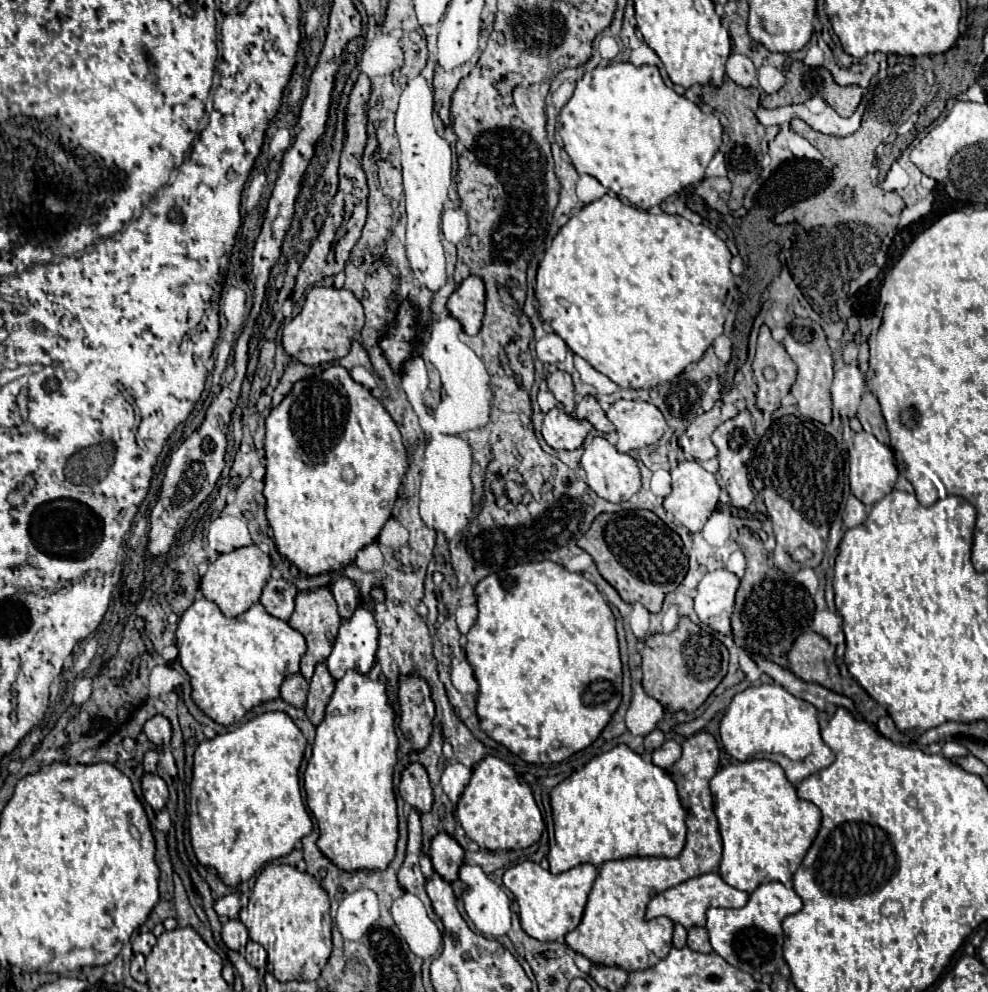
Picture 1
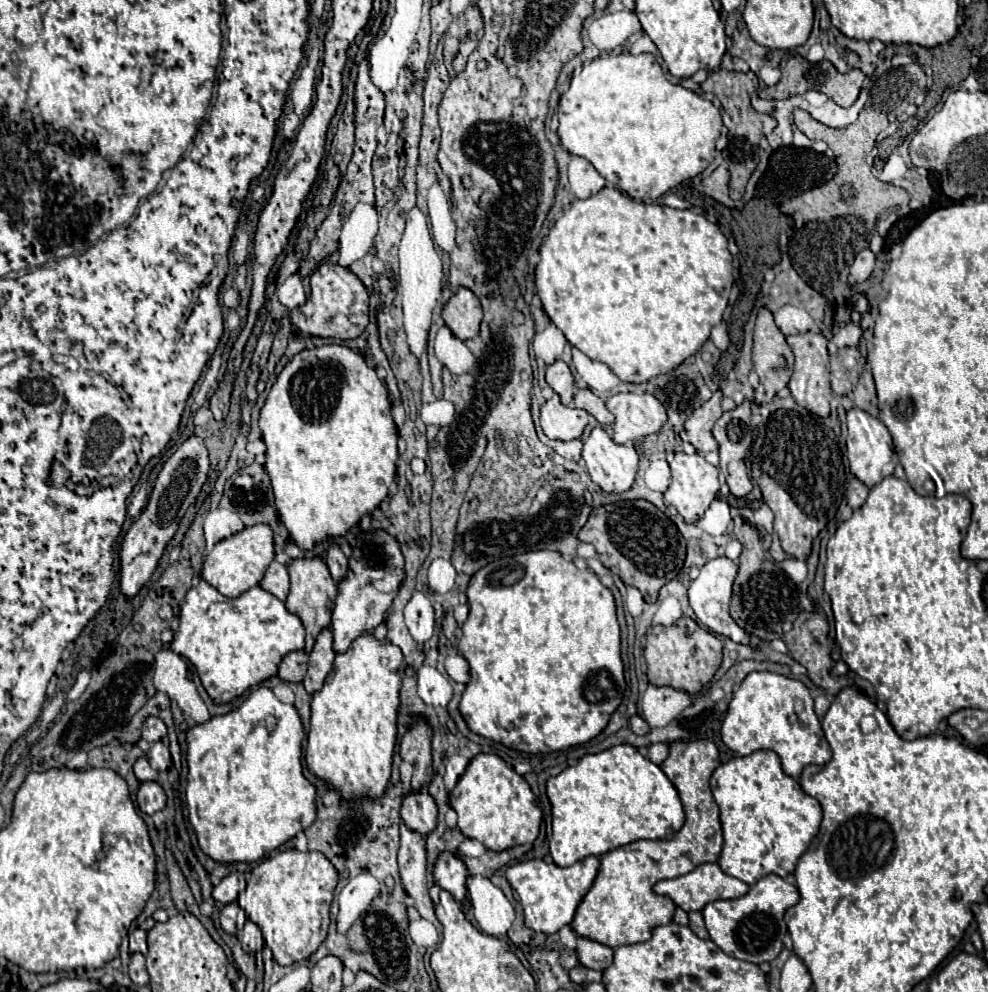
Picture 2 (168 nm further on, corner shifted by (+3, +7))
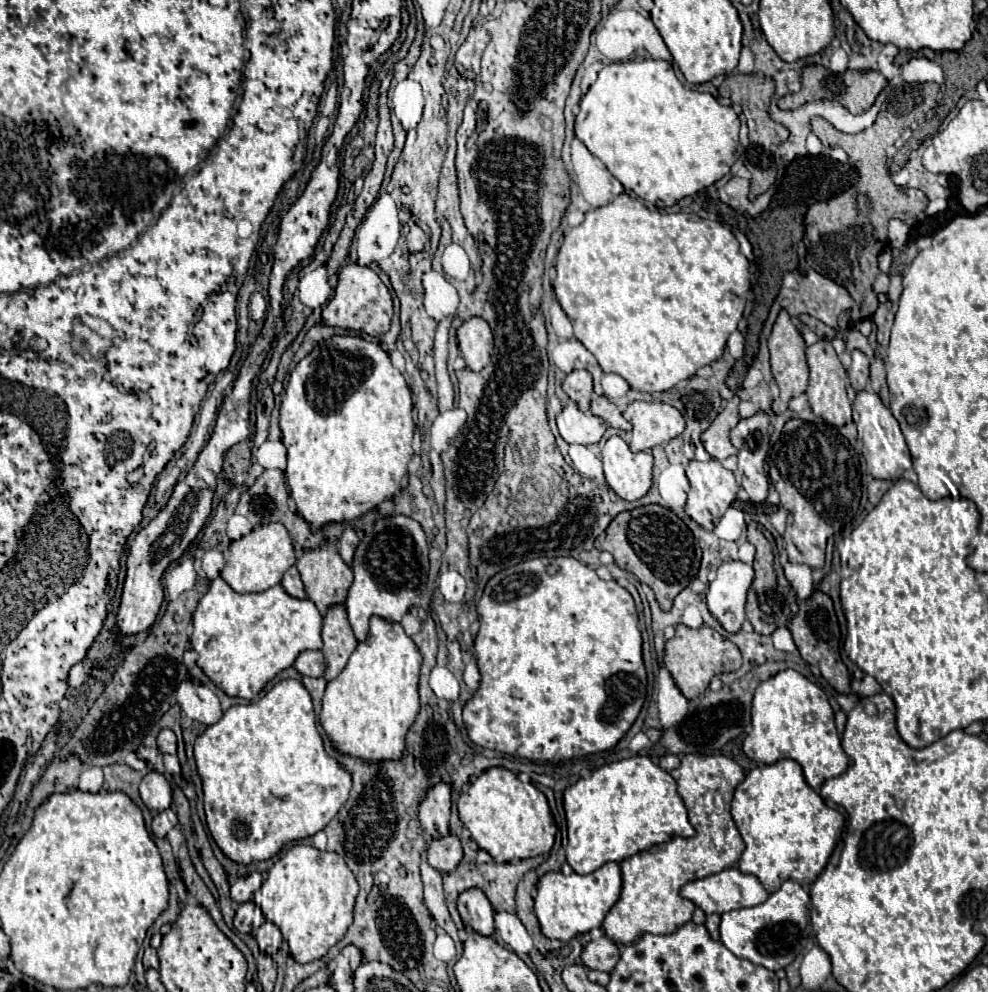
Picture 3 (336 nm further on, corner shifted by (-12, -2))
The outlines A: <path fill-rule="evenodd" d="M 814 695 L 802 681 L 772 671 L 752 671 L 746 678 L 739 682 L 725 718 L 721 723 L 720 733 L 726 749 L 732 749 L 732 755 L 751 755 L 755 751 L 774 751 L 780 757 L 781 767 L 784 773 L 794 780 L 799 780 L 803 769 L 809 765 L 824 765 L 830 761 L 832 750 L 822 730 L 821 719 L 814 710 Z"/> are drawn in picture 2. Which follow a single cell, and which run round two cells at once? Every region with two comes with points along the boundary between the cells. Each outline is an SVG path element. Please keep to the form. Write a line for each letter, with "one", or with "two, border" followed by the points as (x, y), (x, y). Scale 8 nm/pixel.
A: one

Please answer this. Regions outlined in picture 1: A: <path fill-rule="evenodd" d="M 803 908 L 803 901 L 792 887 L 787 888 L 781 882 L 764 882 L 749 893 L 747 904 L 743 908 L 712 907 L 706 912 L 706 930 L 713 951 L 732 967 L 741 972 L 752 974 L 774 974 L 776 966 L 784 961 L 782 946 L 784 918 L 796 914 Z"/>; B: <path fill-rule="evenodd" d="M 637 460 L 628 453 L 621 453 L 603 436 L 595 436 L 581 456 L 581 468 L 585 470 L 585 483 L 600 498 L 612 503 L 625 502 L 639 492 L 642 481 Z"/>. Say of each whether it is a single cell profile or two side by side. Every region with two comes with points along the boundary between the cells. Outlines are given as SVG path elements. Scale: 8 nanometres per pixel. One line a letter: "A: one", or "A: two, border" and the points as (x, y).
A: one
B: one

